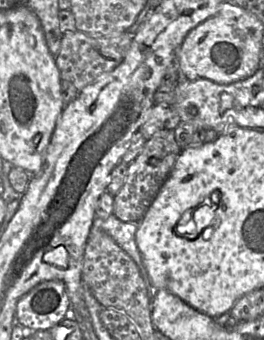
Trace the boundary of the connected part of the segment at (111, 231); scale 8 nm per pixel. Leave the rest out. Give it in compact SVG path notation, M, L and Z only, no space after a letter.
M112 214L105 220L96 218L93 225L101 228L111 236L137 264L151 299L150 305L152 309L152 301L157 289L150 282L148 272L143 264L140 251L136 244L135 235L138 223L123 222Z

